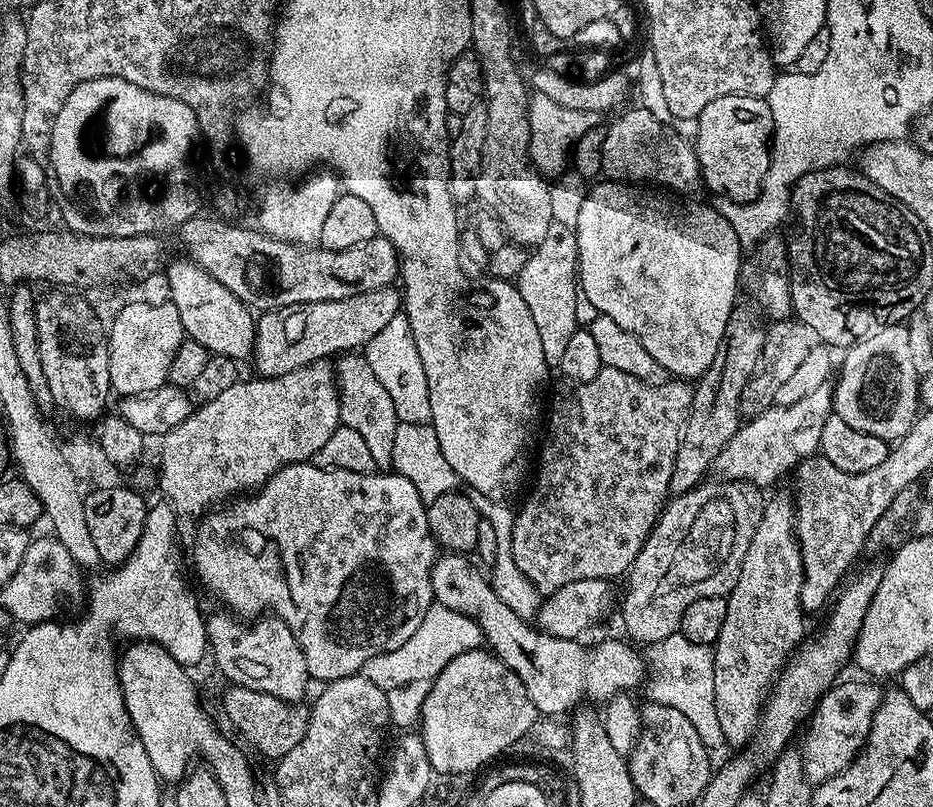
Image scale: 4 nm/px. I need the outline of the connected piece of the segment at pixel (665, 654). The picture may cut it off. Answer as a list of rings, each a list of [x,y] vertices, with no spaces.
[[[676,633],[649,645],[644,657],[649,669],[654,670],[654,676],[649,675],[644,684],[648,696],[646,698],[651,703],[672,706],[674,710],[680,710],[685,714],[690,722],[694,723],[703,744],[710,750],[723,746],[725,739],[714,706],[712,648],[706,644],[690,642],[684,635]]]

